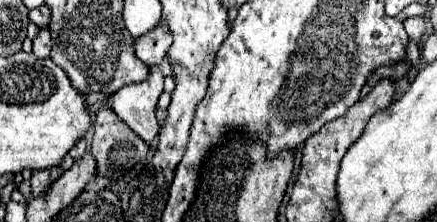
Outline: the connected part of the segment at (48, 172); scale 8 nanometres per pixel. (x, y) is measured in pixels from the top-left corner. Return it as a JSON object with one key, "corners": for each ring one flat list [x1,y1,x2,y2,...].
{"corners":[[65,156,63,158,63,164,57,164,55,168,43,168,43,170,33,170,33,176,31,176,31,188,33,188,33,196,45,192,51,182,55,182,59,178,61,172,65,172,69,166,73,164,73,158,71,156]]}

